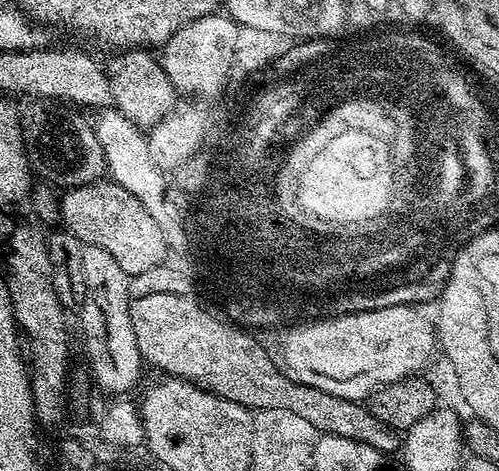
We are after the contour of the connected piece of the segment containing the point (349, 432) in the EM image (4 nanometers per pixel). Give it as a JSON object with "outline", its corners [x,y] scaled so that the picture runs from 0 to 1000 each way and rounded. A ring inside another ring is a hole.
{"outline":[[[311,565],[261,588],[265,709],[273,709],[273,735],[281,735],[281,752],[299,779],[303,773],[343,805],[377,809],[503,870],[569,866],[619,894],[643,924],[729,938],[768,964],[800,958],[800,911],[762,896],[723,851],[651,837],[583,805],[557,773],[549,775],[531,735],[499,713],[491,694],[443,669],[427,671],[419,652],[391,643],[381,620],[355,622],[361,603],[339,565]]]}

